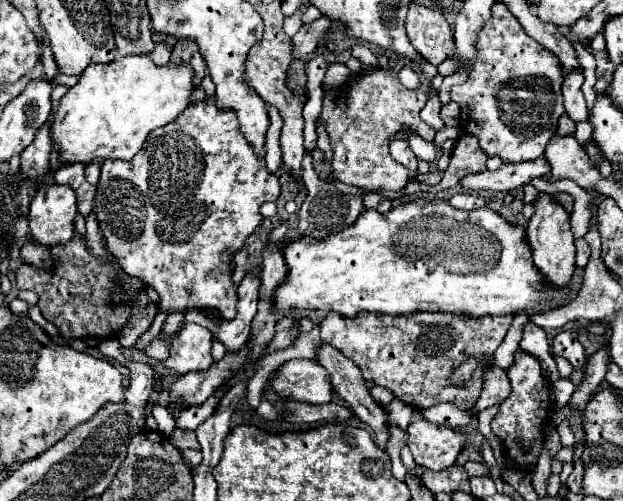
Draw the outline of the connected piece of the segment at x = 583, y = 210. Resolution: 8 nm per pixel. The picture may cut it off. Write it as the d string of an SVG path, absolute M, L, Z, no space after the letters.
M541 177L531 180L531 184L540 192L556 194L556 192L568 192L574 196L575 204L570 214L570 226L574 238L584 238L590 230L590 220L592 220L592 206L600 202L600 196L588 194L588 190L580 188L572 180L558 180L550 184Z

